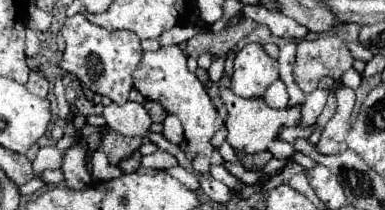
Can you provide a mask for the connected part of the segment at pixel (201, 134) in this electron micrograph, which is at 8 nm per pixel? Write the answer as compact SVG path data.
M178 45L160 47L158 51L144 51L140 65L134 71L134 87L146 97L164 107L166 113L176 115L184 125L184 137L188 143L192 143L198 151L198 155L210 157L214 147L210 143L212 135L224 125L224 119L214 109L204 85L200 79L188 71L186 67L186 55Z

